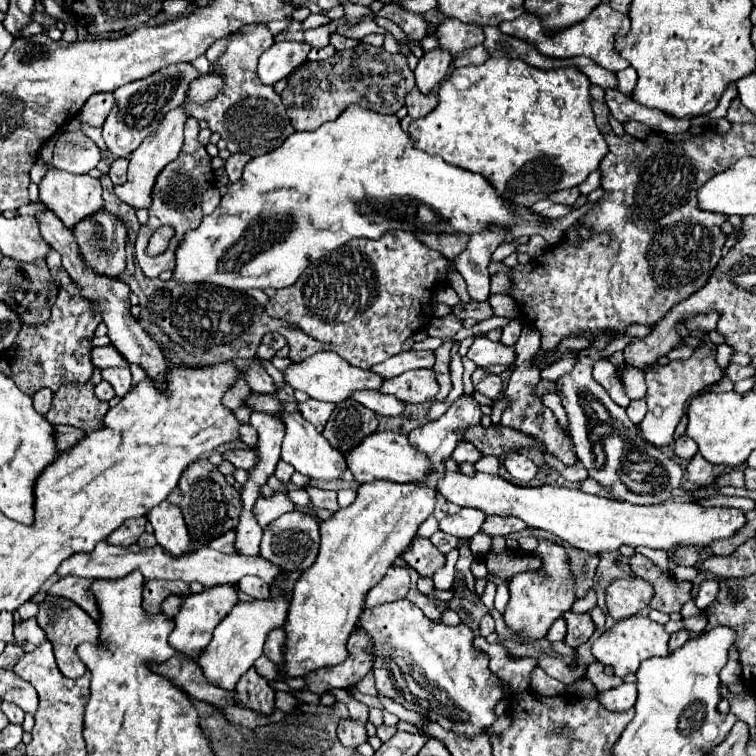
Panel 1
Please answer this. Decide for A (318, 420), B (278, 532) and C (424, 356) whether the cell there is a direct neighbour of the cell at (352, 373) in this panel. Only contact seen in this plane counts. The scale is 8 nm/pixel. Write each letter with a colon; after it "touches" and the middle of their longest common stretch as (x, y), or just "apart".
A: touches (321, 400)
B: apart
C: touches (378, 374)

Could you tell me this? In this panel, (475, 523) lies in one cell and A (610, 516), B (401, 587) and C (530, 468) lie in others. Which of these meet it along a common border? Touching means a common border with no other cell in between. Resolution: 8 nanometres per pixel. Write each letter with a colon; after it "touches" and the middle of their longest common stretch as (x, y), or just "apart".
A: touches (476, 508)
B: apart
C: apart

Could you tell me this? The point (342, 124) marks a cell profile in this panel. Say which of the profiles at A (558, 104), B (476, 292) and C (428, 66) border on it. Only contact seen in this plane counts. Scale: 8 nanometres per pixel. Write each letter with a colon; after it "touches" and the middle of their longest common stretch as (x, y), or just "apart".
A: touches (453, 164)
B: touches (489, 228)
C: apart

